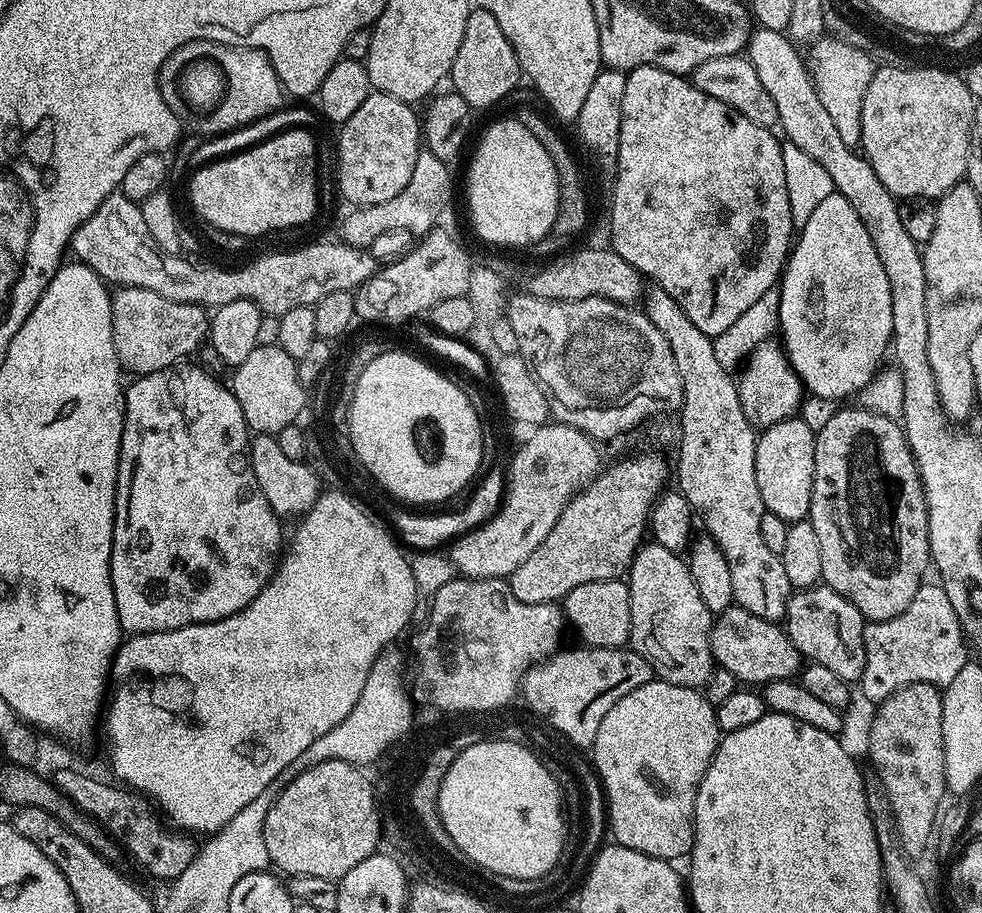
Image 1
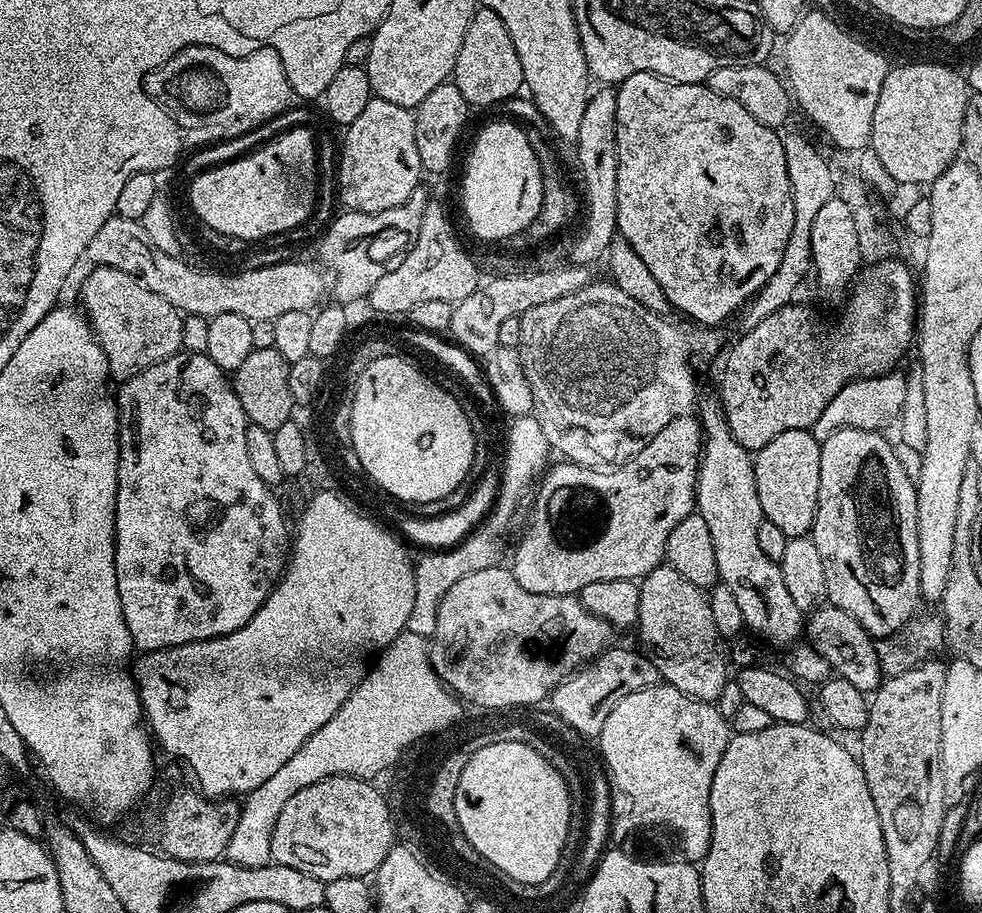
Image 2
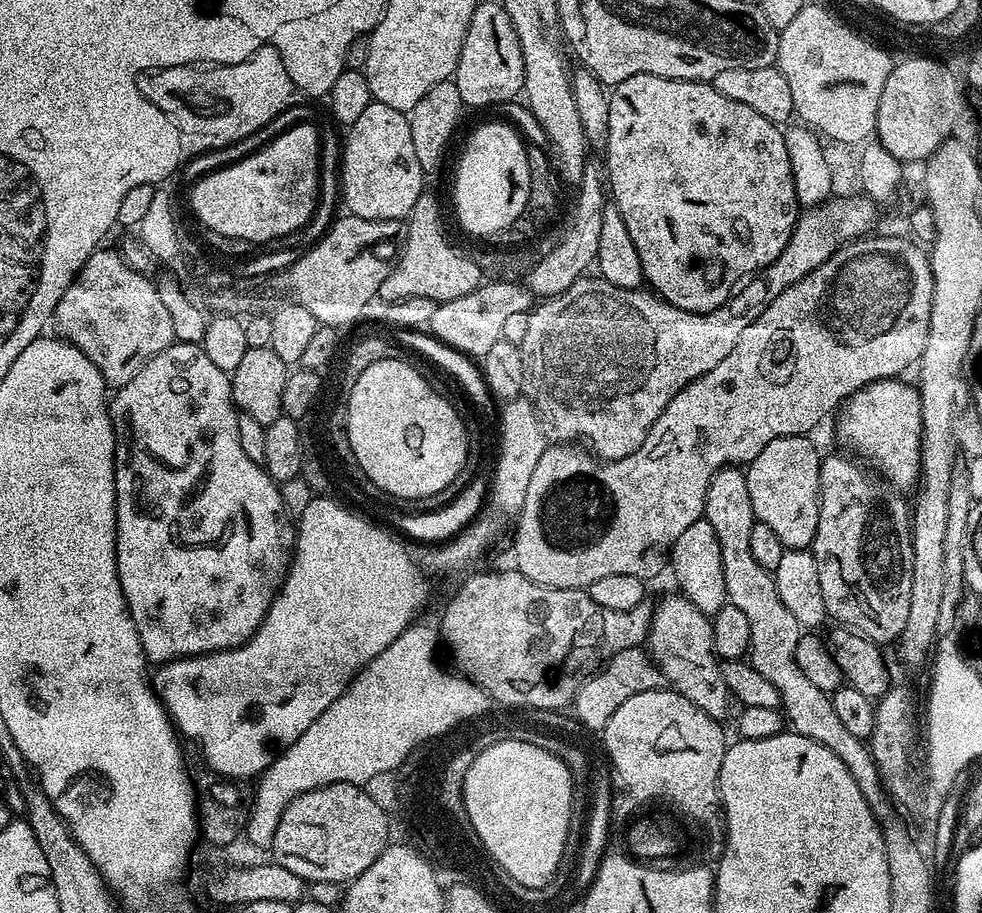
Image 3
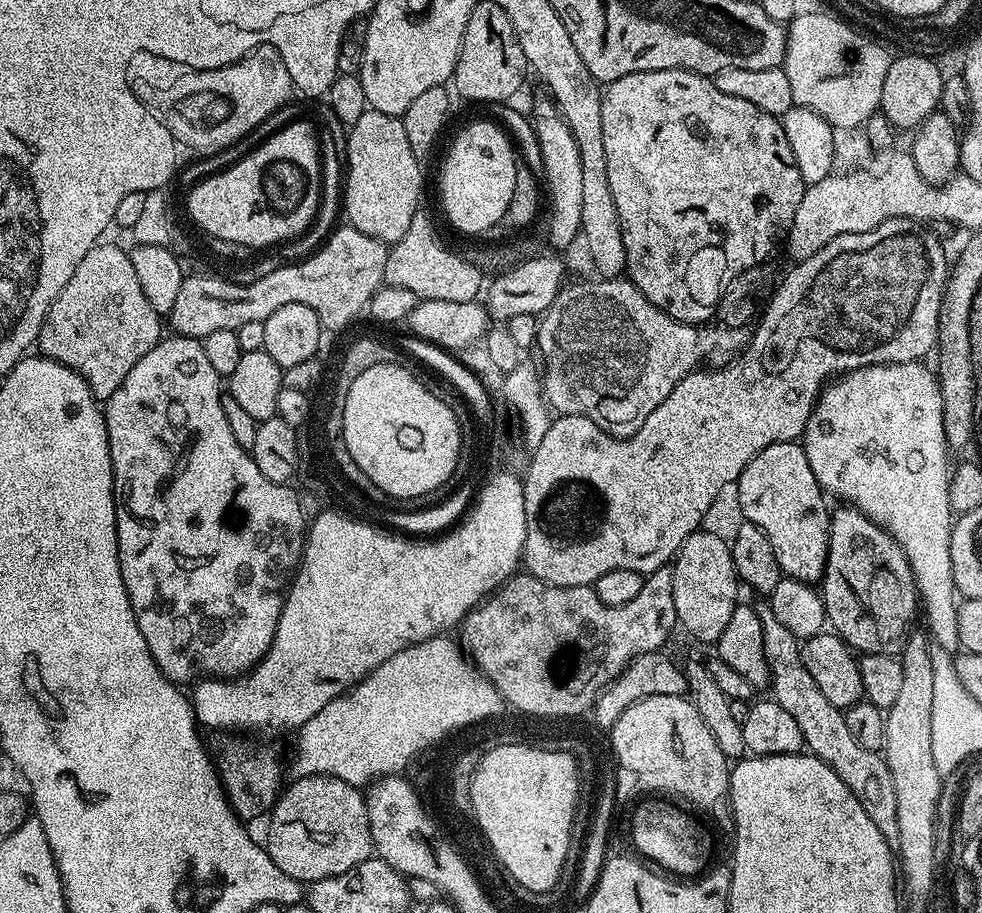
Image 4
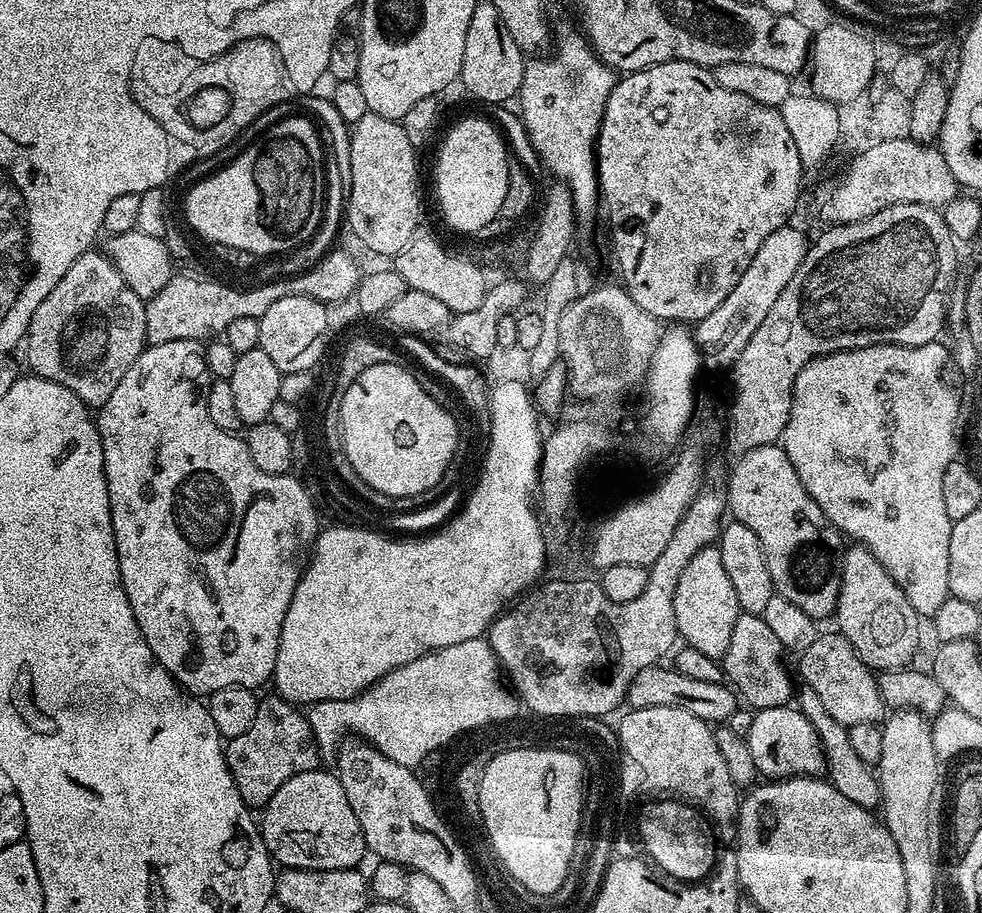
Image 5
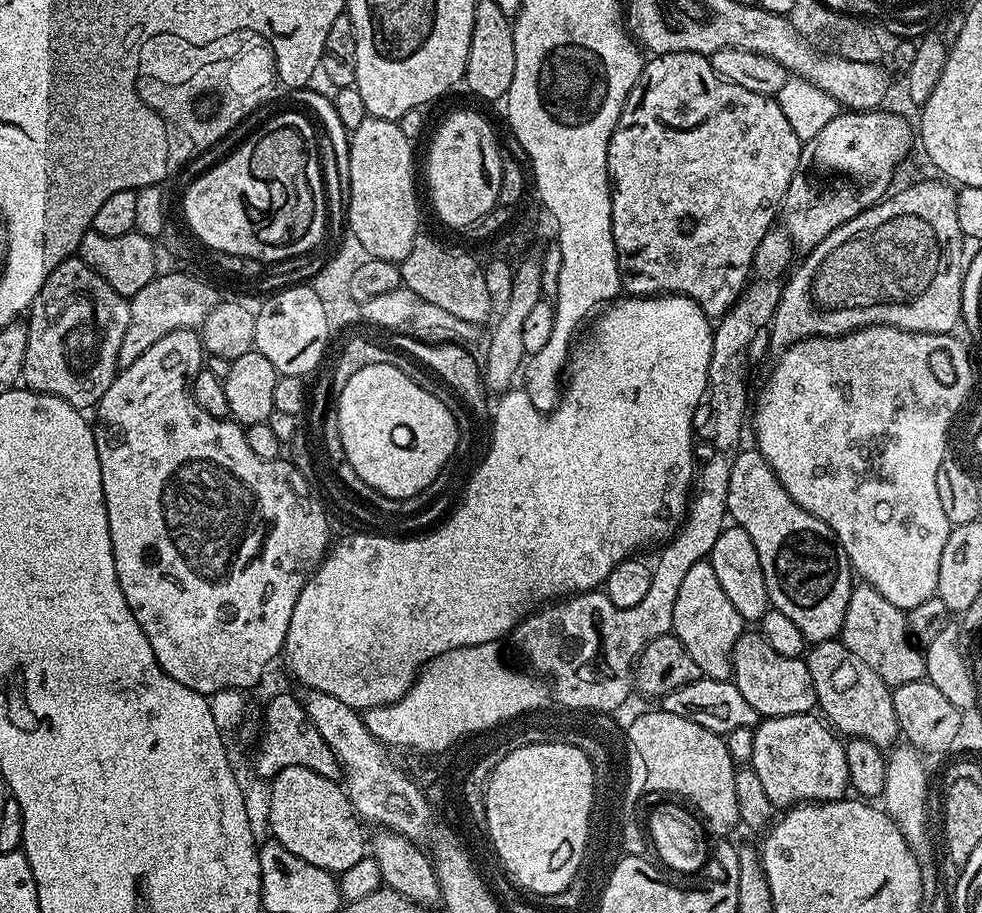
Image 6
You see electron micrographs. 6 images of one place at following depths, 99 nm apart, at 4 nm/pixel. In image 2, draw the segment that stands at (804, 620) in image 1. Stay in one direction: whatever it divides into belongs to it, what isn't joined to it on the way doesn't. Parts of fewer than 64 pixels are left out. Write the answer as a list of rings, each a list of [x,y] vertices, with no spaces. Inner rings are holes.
[[[829,603],[815,609],[806,620],[806,640],[815,646],[822,658],[826,658],[835,675],[846,678],[846,682],[858,686],[858,690],[865,694],[875,692],[885,679],[886,675],[880,668],[877,641],[857,620],[850,618],[846,610],[838,610]]]

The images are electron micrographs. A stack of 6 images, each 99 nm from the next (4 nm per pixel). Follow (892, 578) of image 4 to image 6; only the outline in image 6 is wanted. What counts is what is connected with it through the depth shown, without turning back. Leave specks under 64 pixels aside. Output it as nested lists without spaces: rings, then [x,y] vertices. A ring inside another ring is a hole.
[[[866,583],[855,585],[850,594],[850,606],[846,606],[846,622],[842,626],[839,639],[882,682],[886,682],[889,688],[906,686],[906,682],[918,682],[925,679],[924,653],[914,643],[908,634],[908,617],[905,609],[894,606],[894,602],[886,602],[878,590],[874,590]]]

